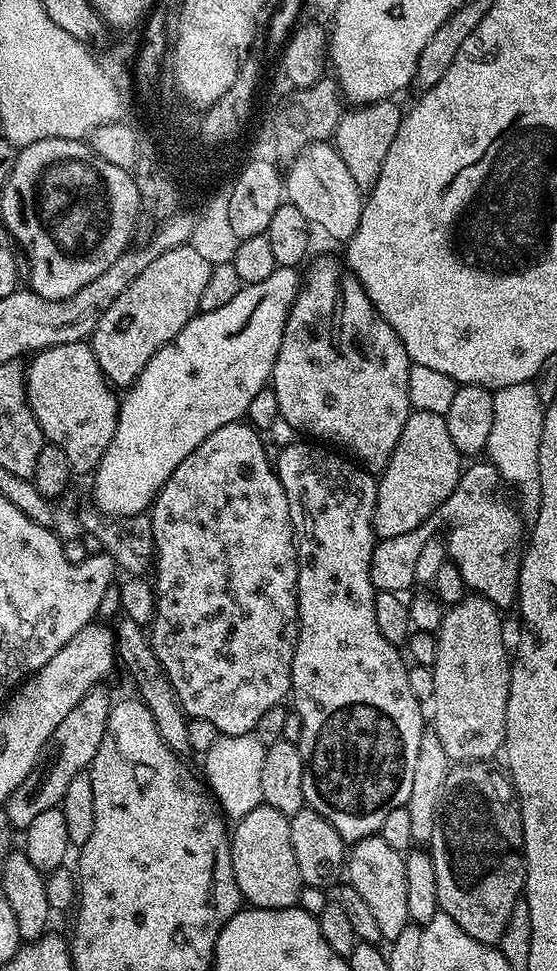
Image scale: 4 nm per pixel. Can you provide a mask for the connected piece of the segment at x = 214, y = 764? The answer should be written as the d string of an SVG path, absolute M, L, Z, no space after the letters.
M251 732L241 736L217 735L215 739L204 756L203 779L206 784L208 779L211 795L218 801L225 817L239 818L250 814L250 810L262 802L262 758L266 745Z

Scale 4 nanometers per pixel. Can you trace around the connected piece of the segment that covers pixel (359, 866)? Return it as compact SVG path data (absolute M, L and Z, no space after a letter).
M378 834L355 841L346 856L346 880L362 896L378 922L383 939L391 942L398 938L410 923L406 902L405 857Z

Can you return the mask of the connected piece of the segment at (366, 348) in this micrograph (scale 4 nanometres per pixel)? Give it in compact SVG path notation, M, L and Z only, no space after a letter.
M320 260L309 270L308 277L303 277L300 293L292 303L270 386L278 398L283 423L305 432L308 435L305 437L329 440L324 442L349 448L353 452L351 455L362 462L367 471L379 474L390 462L402 426L406 426L410 411L409 367L410 361L398 334L394 334L391 326L376 312L356 277L342 267L341 261L339 264L336 260Z

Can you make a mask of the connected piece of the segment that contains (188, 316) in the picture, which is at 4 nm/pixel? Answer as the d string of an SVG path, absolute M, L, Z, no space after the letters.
M186 243L154 258L154 262L110 302L110 310L98 318L98 326L90 337L94 358L98 358L98 366L109 384L120 390L127 389L142 374L146 362L200 312L202 290L211 273L212 264Z

